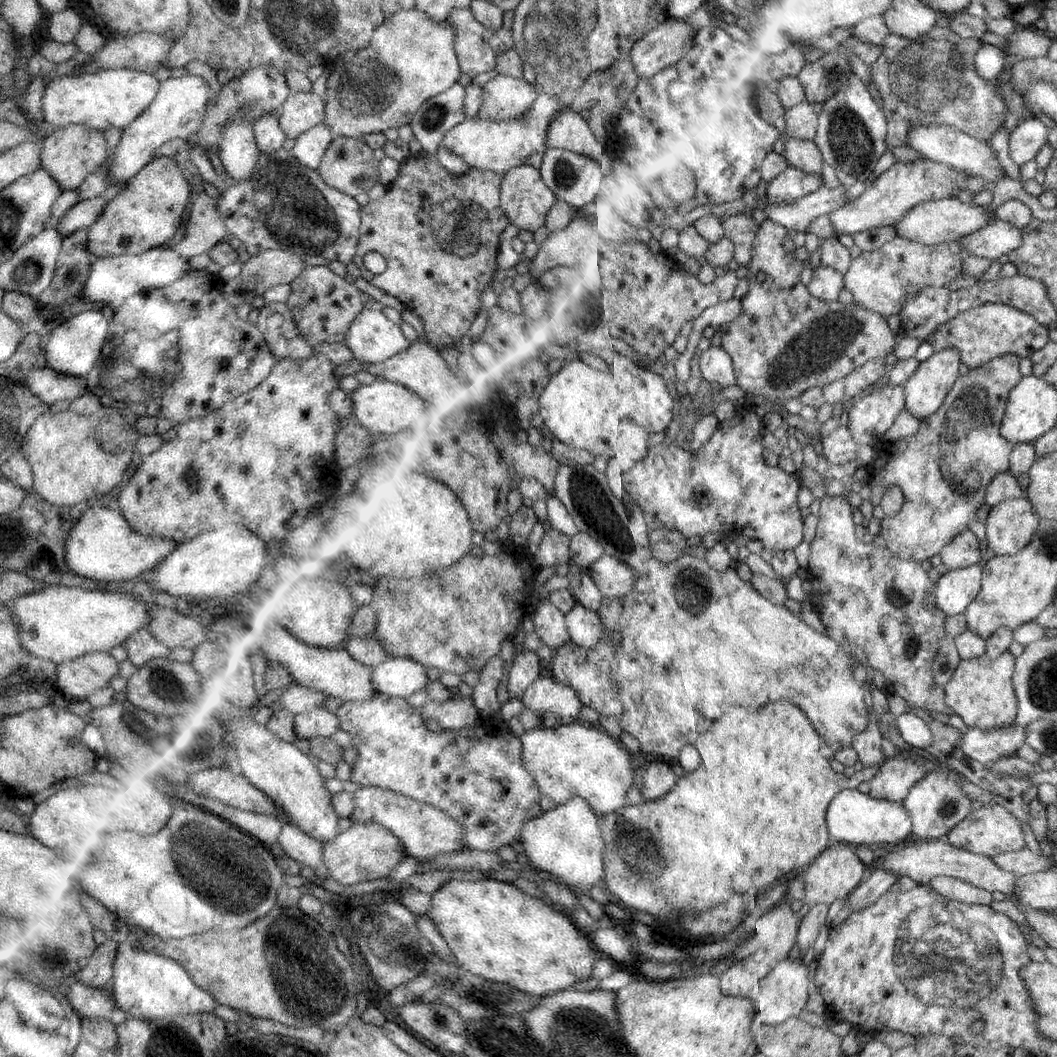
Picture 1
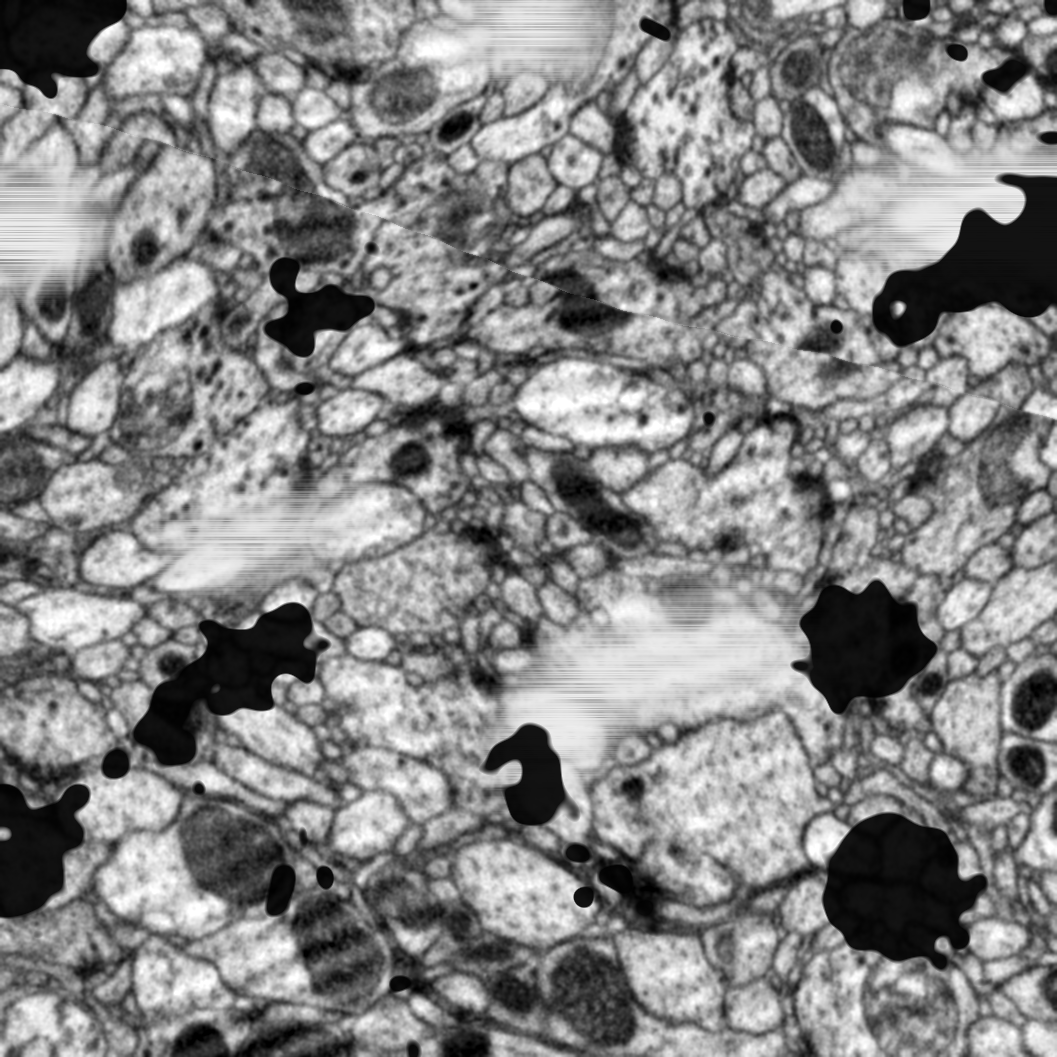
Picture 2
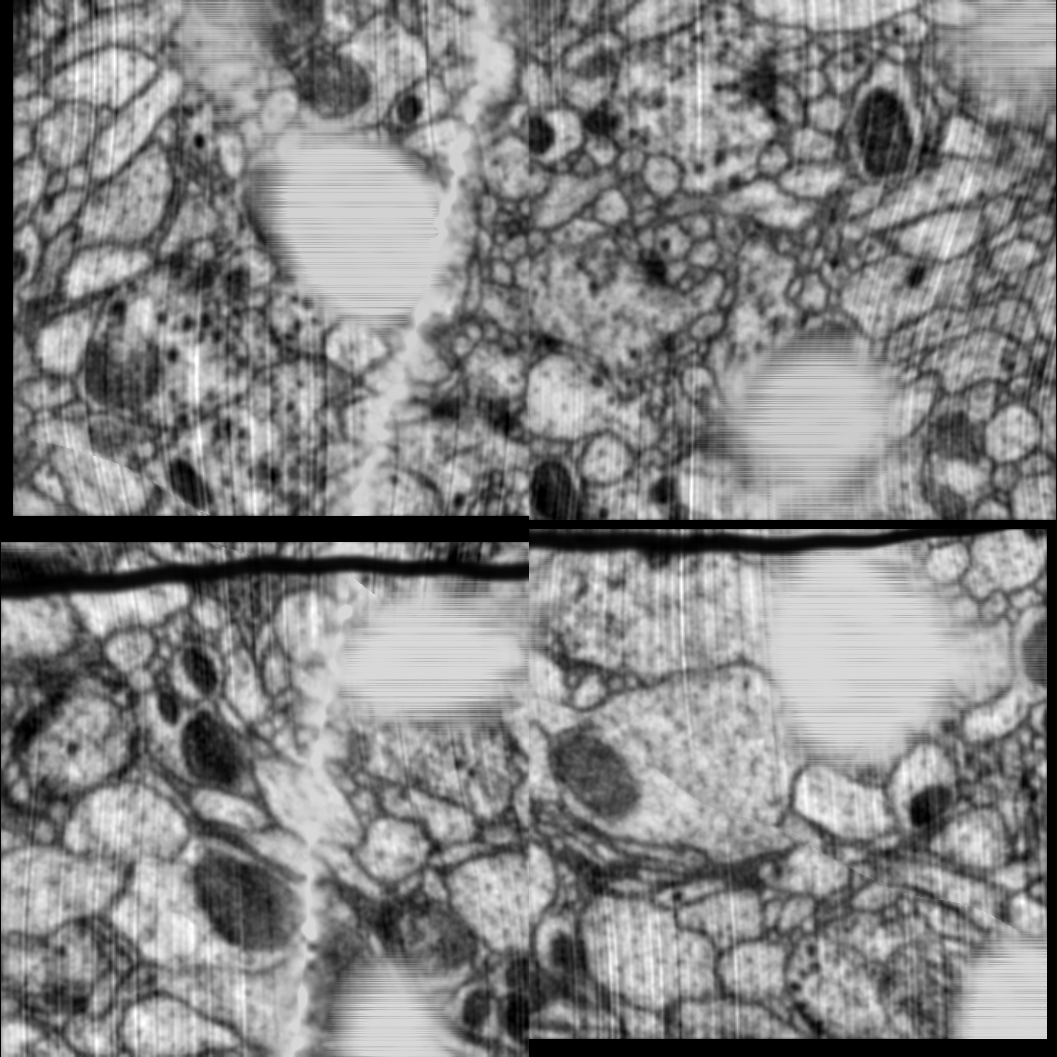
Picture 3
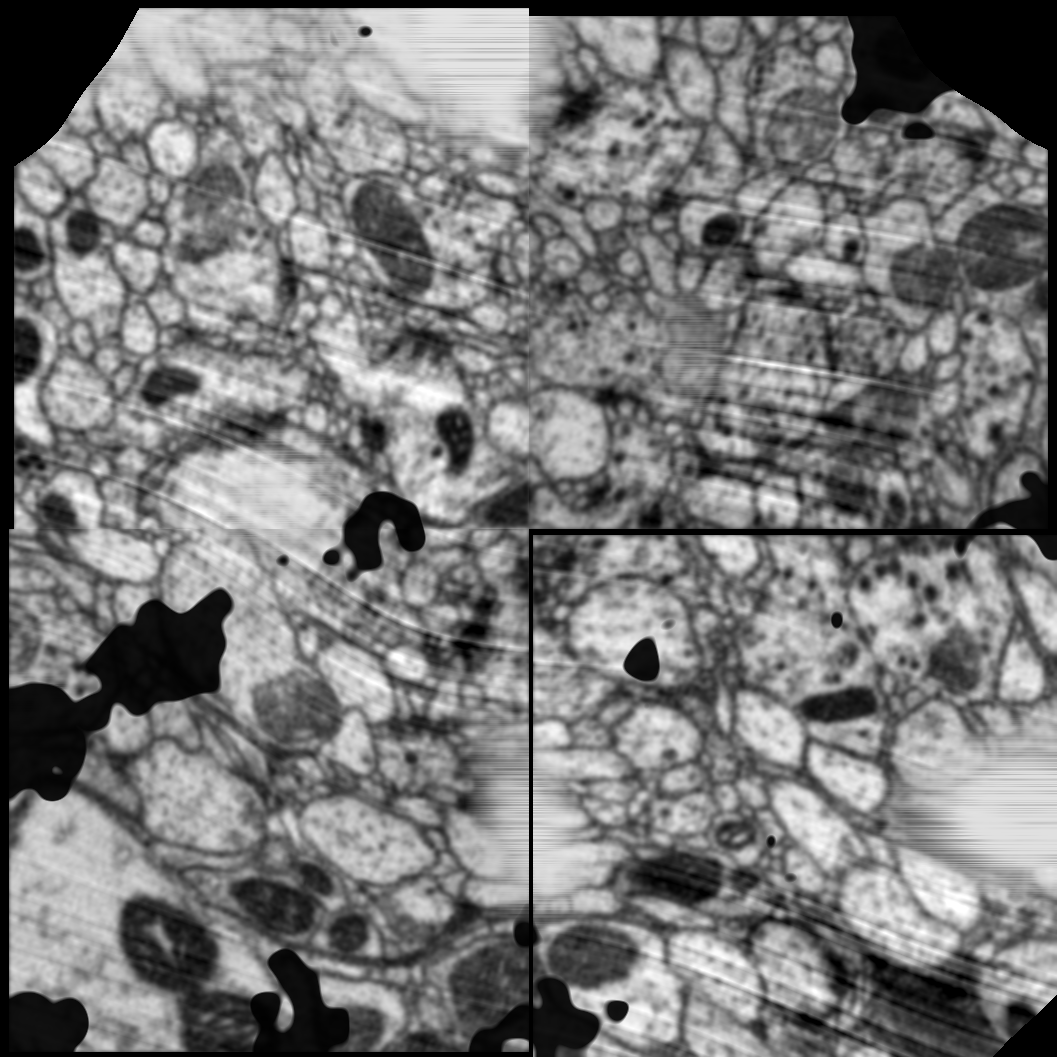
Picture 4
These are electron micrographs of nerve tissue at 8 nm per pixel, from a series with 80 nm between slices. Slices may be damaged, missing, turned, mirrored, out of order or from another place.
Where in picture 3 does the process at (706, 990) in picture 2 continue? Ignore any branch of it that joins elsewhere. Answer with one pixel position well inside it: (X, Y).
(632, 948)

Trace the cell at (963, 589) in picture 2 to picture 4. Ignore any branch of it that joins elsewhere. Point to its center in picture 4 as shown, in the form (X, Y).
(138, 330)

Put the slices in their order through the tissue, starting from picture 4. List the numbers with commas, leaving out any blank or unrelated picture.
4, 3, 1, 2

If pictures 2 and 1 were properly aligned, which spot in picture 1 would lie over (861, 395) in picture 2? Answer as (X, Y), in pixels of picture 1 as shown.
(822, 381)

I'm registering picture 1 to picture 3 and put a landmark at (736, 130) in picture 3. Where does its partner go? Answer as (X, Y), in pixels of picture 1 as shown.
(739, 141)

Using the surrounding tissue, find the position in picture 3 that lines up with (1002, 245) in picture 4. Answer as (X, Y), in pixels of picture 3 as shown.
(284, 6)

